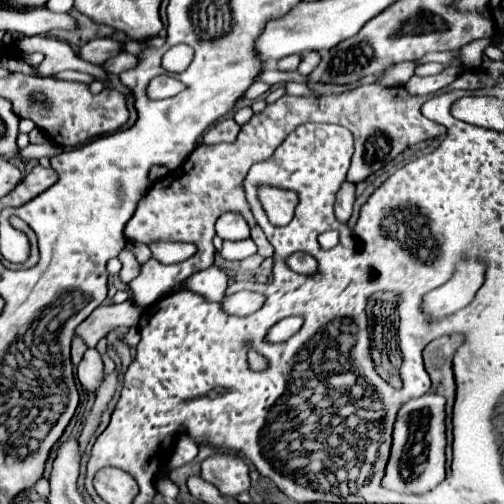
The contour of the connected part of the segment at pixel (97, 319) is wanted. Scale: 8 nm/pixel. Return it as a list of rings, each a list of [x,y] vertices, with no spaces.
[[[132,302],[122,304],[102,304],[98,306],[76,330],[76,336],[80,336],[84,342],[88,342],[88,348],[95,347],[100,338],[112,328],[118,326],[136,326],[138,324],[138,306]]]

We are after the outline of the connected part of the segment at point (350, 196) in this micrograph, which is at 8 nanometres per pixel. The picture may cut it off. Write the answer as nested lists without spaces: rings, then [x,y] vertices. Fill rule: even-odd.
[[[344,180],[336,194],[336,218],[340,222],[348,222],[348,218],[352,214],[352,204],[354,204],[354,186],[352,186],[352,182]]]

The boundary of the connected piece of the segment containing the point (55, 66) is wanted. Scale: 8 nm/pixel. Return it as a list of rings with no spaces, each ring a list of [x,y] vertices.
[[[32,36],[32,38],[24,38],[14,48],[14,56],[18,56],[18,58],[24,58],[24,56],[28,56],[32,52],[42,52],[45,56],[44,61],[34,67],[41,77],[48,77],[65,70],[80,70],[80,72],[92,74],[94,78],[98,78],[102,82],[108,80],[108,74],[102,70],[102,66],[80,62],[76,52],[64,40]]]

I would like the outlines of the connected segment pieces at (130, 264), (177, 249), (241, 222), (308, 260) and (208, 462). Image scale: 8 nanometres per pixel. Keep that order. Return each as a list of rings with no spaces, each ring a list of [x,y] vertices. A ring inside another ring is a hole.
[[[124,248],[124,250],[118,254],[118,260],[122,262],[120,278],[122,278],[122,282],[124,282],[124,284],[128,284],[128,282],[130,282],[134,276],[138,276],[140,264],[138,264],[138,260],[134,258],[134,254],[132,254],[128,248]]]
[[[156,242],[152,244],[152,256],[162,264],[178,264],[196,254],[196,246],[191,243]]]
[[[226,212],[216,220],[216,234],[224,240],[244,240],[250,236],[250,228],[242,214]]]
[[[296,252],[290,256],[290,268],[302,276],[312,276],[318,272],[318,263],[313,256],[303,252]]]
[[[230,454],[206,458],[202,462],[200,476],[206,482],[214,484],[224,496],[232,496],[232,498],[250,488],[250,476],[248,476],[246,462]]]

